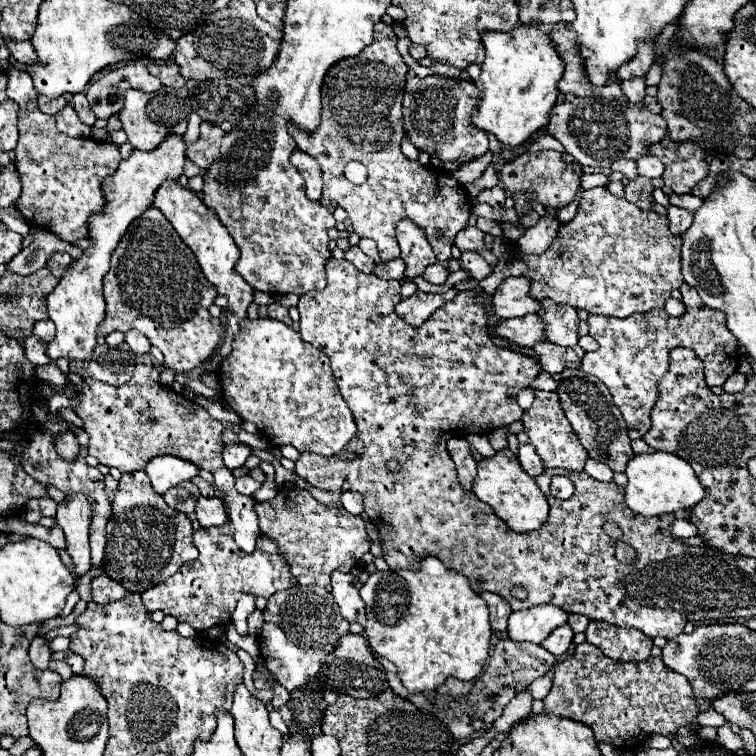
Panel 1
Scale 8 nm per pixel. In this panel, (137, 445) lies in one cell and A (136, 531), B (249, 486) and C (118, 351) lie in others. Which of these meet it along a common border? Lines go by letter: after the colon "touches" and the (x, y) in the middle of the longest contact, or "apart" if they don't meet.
A: touches (133, 471)
B: touches (238, 491)
C: touches (111, 384)

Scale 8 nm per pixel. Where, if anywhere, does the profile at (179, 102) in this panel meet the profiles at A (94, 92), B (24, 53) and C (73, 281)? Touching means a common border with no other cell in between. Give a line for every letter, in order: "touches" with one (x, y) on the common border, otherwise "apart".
A: touches (140, 90)
B: apart
C: touches (159, 144)

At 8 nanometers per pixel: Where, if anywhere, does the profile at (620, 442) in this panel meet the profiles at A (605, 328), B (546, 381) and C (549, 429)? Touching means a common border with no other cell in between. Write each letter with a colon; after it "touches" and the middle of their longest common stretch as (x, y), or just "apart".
A: touches (611, 397)
B: touches (558, 382)
C: touches (571, 425)

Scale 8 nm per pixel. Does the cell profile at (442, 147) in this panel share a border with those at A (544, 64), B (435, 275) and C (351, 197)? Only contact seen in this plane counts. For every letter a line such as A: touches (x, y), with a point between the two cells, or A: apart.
A: touches (475, 110)
B: apart
C: touches (401, 107)

